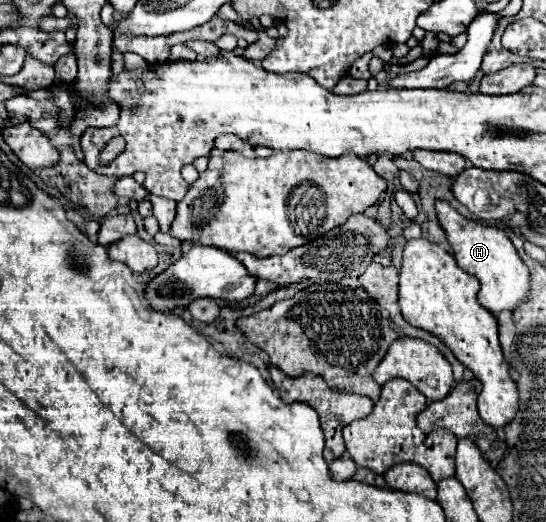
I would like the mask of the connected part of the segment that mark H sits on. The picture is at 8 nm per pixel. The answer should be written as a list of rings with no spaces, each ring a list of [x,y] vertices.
[[[437,200],[435,210],[439,224],[445,230],[447,240],[455,252],[453,256],[457,264],[481,282],[479,304],[483,304],[495,318],[503,310],[513,310],[515,306],[519,306],[529,294],[529,270],[517,256],[517,250],[511,244],[509,236],[499,226],[483,224],[479,220],[469,220],[461,216],[455,208],[449,206],[449,202]]]

